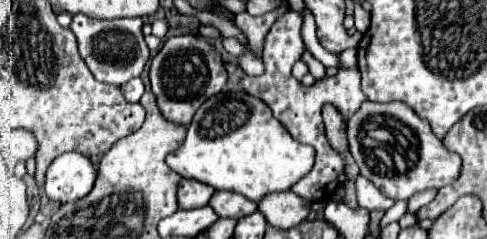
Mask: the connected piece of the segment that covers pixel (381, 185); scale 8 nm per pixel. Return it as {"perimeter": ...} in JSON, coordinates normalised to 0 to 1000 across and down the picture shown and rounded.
{"perimeter":[[[747,427],[715,510],[715,594],[739,728],[805,837],[838,837],[846,812],[879,787],[899,795],[945,736],[945,653],[920,636],[879,510],[850,485],[825,427]]]}

